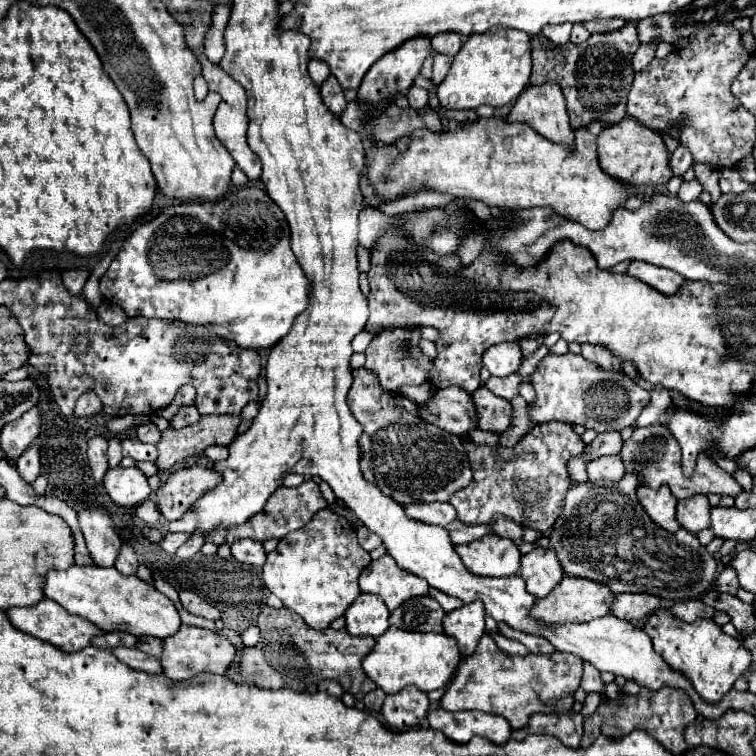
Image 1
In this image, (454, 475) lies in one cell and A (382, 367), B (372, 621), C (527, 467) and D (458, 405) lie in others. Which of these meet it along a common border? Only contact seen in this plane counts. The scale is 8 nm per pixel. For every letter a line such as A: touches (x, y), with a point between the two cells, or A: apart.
A: touches (378, 382)
B: apart
C: touches (471, 468)
D: touches (437, 425)

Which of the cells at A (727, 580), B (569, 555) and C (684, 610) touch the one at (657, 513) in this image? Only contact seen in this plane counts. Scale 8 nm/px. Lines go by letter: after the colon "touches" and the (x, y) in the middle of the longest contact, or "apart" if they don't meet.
A: apart
B: touches (649, 517)
C: apart

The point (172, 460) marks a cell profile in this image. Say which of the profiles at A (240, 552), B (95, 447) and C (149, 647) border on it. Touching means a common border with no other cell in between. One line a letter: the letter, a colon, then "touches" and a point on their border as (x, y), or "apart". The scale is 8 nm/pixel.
A: apart
B: apart
C: apart

